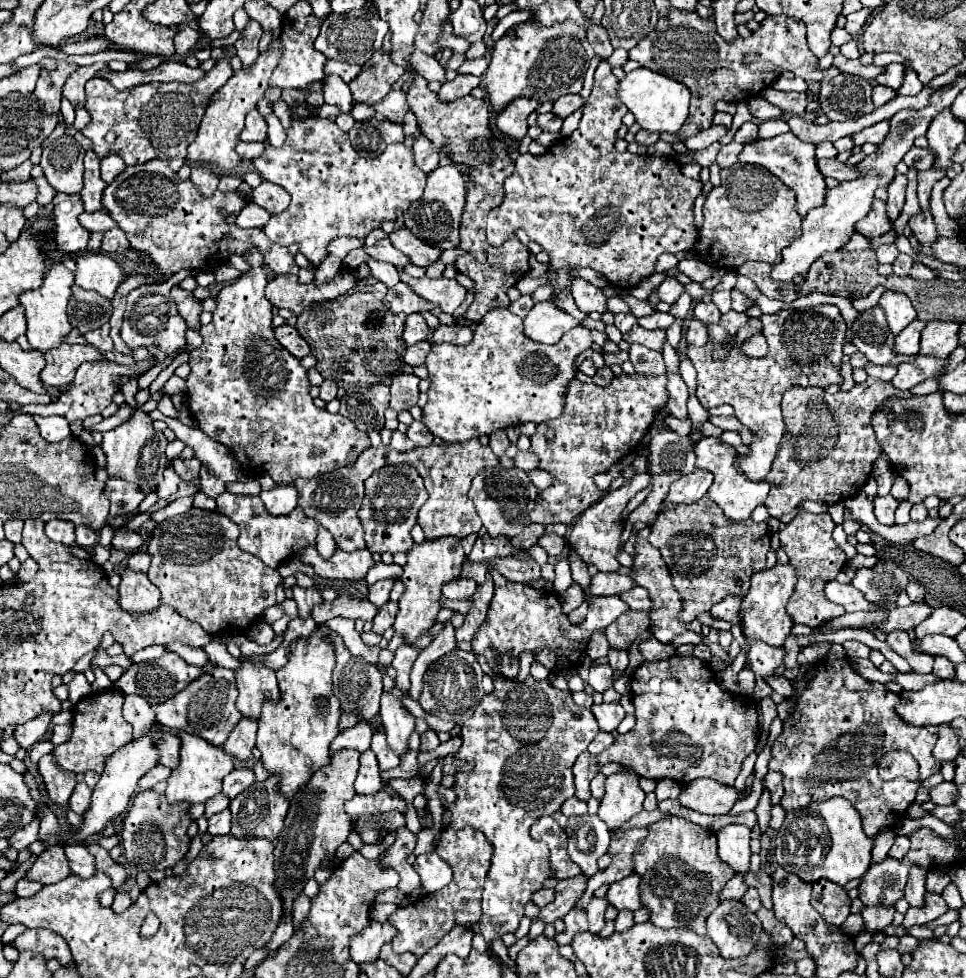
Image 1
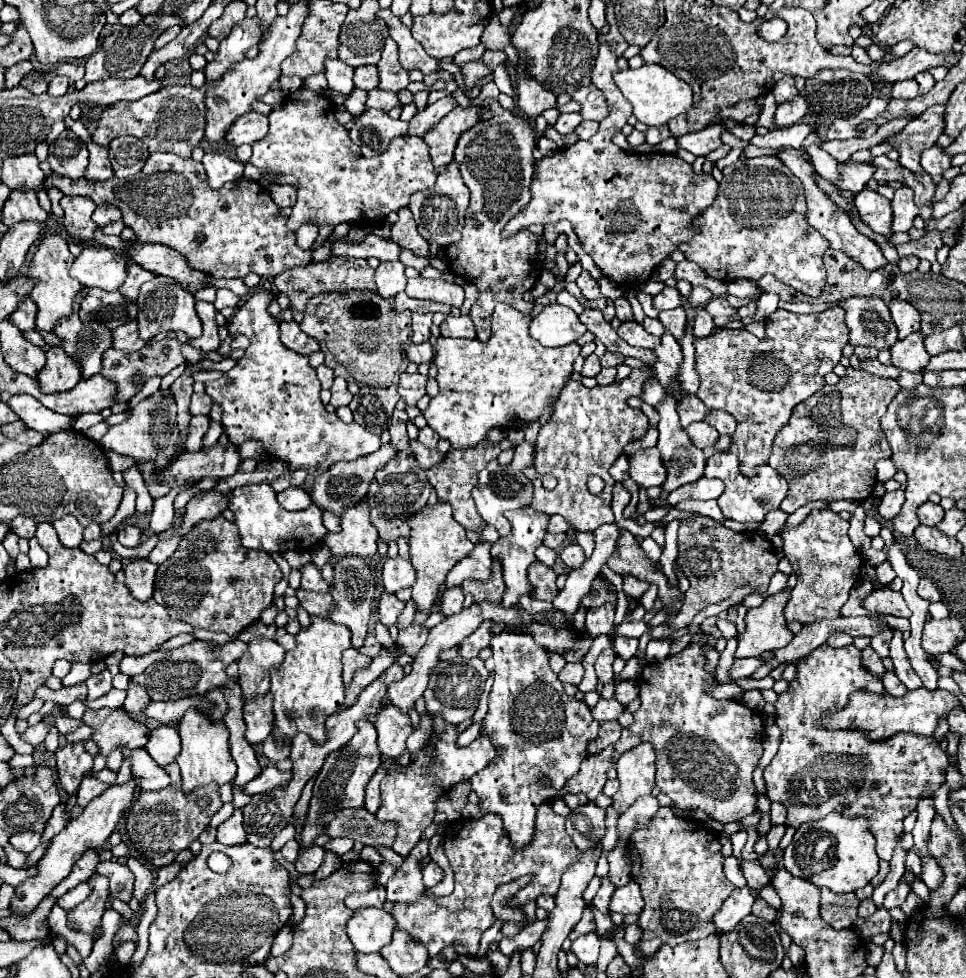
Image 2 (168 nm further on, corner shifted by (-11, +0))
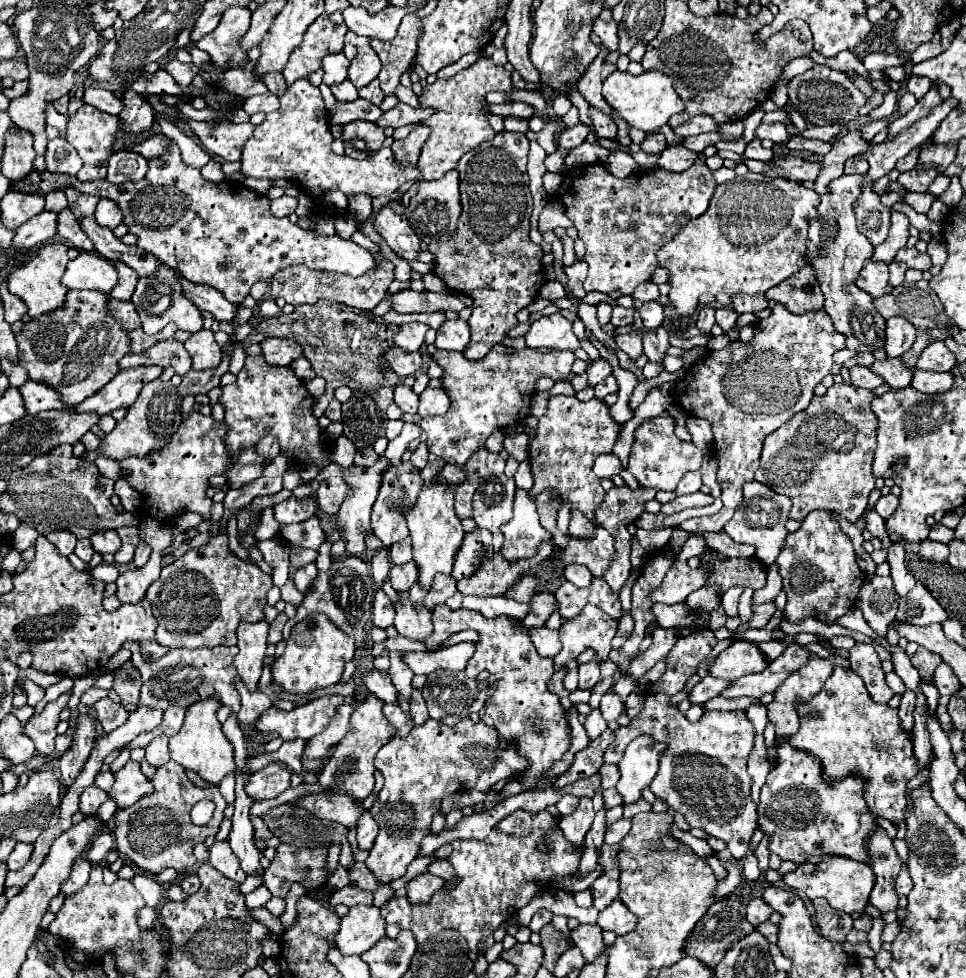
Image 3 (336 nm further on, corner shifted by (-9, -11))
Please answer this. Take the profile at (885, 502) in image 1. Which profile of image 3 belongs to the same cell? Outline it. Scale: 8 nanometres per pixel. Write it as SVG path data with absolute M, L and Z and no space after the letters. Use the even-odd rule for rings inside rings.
M894 494L882 496L882 498L876 502L876 512L878 512L884 520L888 520L888 518L896 512L896 508L898 508L898 496L894 496Z

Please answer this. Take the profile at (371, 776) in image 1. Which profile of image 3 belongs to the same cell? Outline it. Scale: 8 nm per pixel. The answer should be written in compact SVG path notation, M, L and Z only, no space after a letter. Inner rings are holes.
M364 810L364 812L362 812L356 830L358 830L358 846L360 846L362 850L370 850L372 844L374 844L376 834L378 834L378 824L376 824L376 820L372 818L370 810Z

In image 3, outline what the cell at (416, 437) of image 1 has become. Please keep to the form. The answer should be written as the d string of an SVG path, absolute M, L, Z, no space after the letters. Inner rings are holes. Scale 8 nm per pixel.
M422 442L422 444L412 452L412 458L410 458L410 460L412 460L412 464L414 464L416 468L422 470L422 468L426 466L426 462L428 462L428 454L430 454L430 452L428 452L428 446Z

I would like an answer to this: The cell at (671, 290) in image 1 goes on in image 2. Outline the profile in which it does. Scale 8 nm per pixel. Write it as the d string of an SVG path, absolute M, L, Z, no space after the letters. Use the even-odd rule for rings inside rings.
M664 287L658 295L652 297L654 299L654 309L664 311L664 309L676 309L682 303L680 293L674 287Z

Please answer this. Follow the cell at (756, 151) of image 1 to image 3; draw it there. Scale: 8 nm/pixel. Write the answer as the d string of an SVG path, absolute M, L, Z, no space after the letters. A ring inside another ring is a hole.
M866 260L866 264L860 270L860 276L856 278L856 286L866 290L872 298L878 298L882 294L888 294L892 286L888 286L888 264Z

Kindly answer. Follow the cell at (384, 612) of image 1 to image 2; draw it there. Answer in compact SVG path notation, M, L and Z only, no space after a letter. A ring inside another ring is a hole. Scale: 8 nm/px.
M382 593L380 597L380 603L378 603L378 615L380 615L380 621L390 627L392 623L396 623L398 615L402 613L404 609L404 603L396 599L396 595L390 595L390 593Z

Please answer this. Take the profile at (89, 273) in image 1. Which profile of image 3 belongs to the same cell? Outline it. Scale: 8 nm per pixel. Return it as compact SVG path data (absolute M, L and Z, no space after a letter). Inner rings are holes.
M80 252L76 260L68 262L62 284L70 290L98 290L110 294L118 282L118 272L110 260L96 252Z

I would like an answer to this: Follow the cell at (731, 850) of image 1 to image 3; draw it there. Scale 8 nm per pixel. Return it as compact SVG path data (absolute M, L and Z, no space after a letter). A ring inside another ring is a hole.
M752 898L746 904L746 920L750 920L750 924L754 924L754 926L758 926L760 922L766 922L772 912L774 910L762 898Z

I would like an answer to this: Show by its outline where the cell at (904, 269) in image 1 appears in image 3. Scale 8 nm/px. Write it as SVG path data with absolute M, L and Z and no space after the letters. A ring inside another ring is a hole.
M894 260L888 268L890 268L890 280L888 280L890 286L900 286L904 282L904 272L908 270L908 266Z

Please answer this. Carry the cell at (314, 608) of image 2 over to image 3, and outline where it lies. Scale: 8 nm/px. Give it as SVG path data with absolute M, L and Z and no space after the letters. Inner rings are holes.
M288 580L288 582L282 586L282 600L284 600L284 602L290 602L290 604L296 606L296 608L298 608L298 604L302 604L302 594L296 590L296 586L294 586L292 580Z

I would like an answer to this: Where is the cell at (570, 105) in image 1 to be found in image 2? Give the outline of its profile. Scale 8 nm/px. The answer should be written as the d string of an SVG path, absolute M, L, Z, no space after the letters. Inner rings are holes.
M588 85L588 87L578 89L578 91L572 95L572 99L582 105L582 117L584 117L584 119L602 121L604 117L608 117L606 97L602 95L602 91L600 91L596 85Z

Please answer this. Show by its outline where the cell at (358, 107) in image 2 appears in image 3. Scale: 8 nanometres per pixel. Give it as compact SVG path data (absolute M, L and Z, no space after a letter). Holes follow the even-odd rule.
M344 80L342 84L334 84L330 90L338 102L352 102L358 98L358 90L350 80Z

